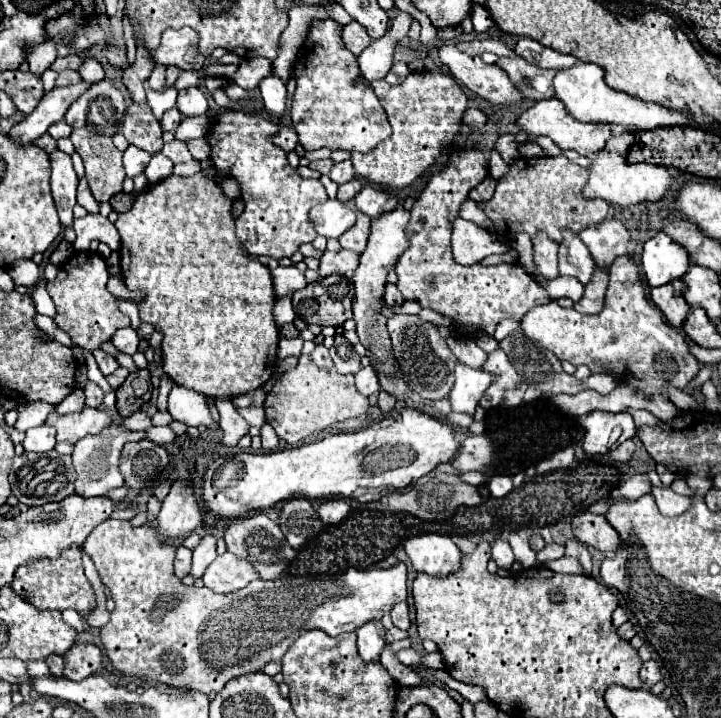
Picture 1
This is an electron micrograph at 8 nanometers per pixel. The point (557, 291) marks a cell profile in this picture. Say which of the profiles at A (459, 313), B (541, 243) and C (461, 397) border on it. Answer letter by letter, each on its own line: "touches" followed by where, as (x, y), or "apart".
A: touches (545, 290)
B: touches (549, 279)
C: apart

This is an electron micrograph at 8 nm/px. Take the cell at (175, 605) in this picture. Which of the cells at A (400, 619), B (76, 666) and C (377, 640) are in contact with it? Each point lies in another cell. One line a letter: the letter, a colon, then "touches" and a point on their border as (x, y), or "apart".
A: touches (396, 604)
B: touches (102, 650)
C: touches (366, 622)

